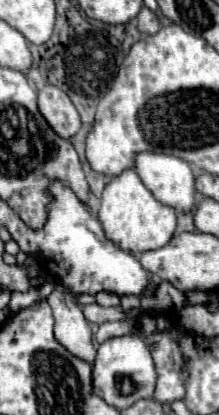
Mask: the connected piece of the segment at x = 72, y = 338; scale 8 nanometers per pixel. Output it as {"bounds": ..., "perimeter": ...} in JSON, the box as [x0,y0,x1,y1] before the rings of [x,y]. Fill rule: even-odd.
{"bounds":[46,290,96,364],"perimeter":[[[54,290],[46,300],[54,312],[56,340],[76,358],[94,364],[96,358],[96,344],[92,338],[94,334],[82,314],[82,308],[60,290]]]}

